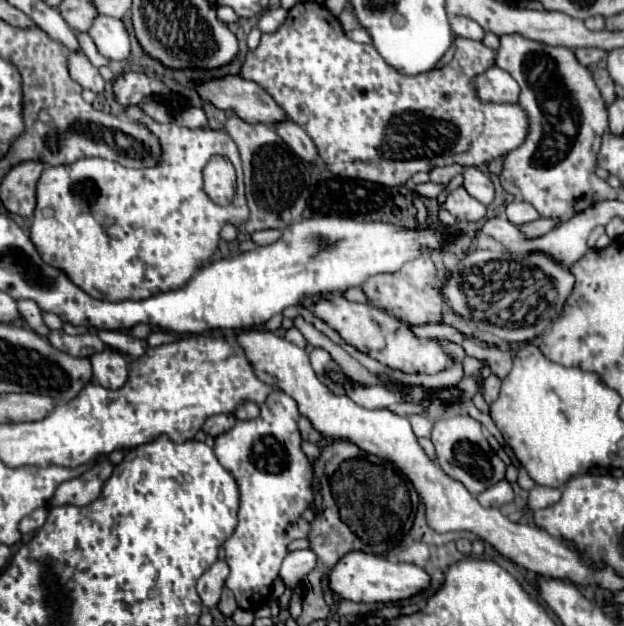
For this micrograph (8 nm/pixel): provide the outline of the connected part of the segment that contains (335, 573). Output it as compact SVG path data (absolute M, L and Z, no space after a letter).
M351 551L333 567L329 575L331 589L349 601L357 603L389 603L389 601L401 601L409 599L417 593L423 593L431 587L431 577L423 567L417 567L413 563L391 563L387 559L381 559L373 553L363 551Z

